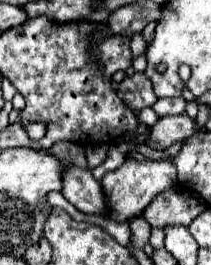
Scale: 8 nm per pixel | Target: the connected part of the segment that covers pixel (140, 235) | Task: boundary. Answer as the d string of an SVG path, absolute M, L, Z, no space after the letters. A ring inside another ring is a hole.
M137 216L137 218L129 220L129 226L131 226L131 242L133 242L137 248L143 248L143 246L149 242L151 226L145 222L143 216Z

